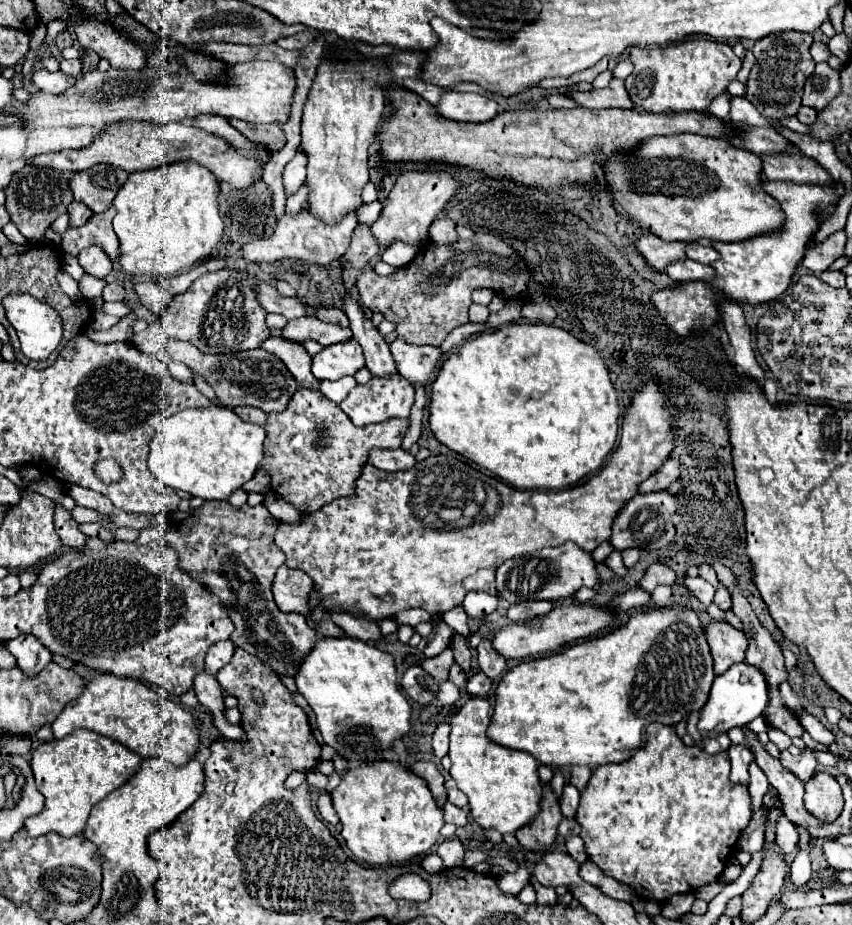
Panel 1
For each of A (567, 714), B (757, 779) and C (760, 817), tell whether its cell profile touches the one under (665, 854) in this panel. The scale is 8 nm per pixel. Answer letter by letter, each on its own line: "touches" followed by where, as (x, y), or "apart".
A: touches (639, 747)
B: touches (751, 798)
C: touches (742, 830)

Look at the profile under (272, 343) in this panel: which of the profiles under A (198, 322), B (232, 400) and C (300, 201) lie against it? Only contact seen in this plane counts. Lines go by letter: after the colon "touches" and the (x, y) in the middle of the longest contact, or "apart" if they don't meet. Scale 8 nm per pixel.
A: touches (262, 340)
B: touches (283, 362)
C: apart

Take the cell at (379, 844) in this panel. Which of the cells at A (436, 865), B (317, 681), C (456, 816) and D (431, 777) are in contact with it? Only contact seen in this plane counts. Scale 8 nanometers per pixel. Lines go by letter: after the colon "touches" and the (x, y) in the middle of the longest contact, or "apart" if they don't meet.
A: touches (427, 853)
B: touches (366, 763)
C: touches (442, 814)
D: touches (426, 785)

